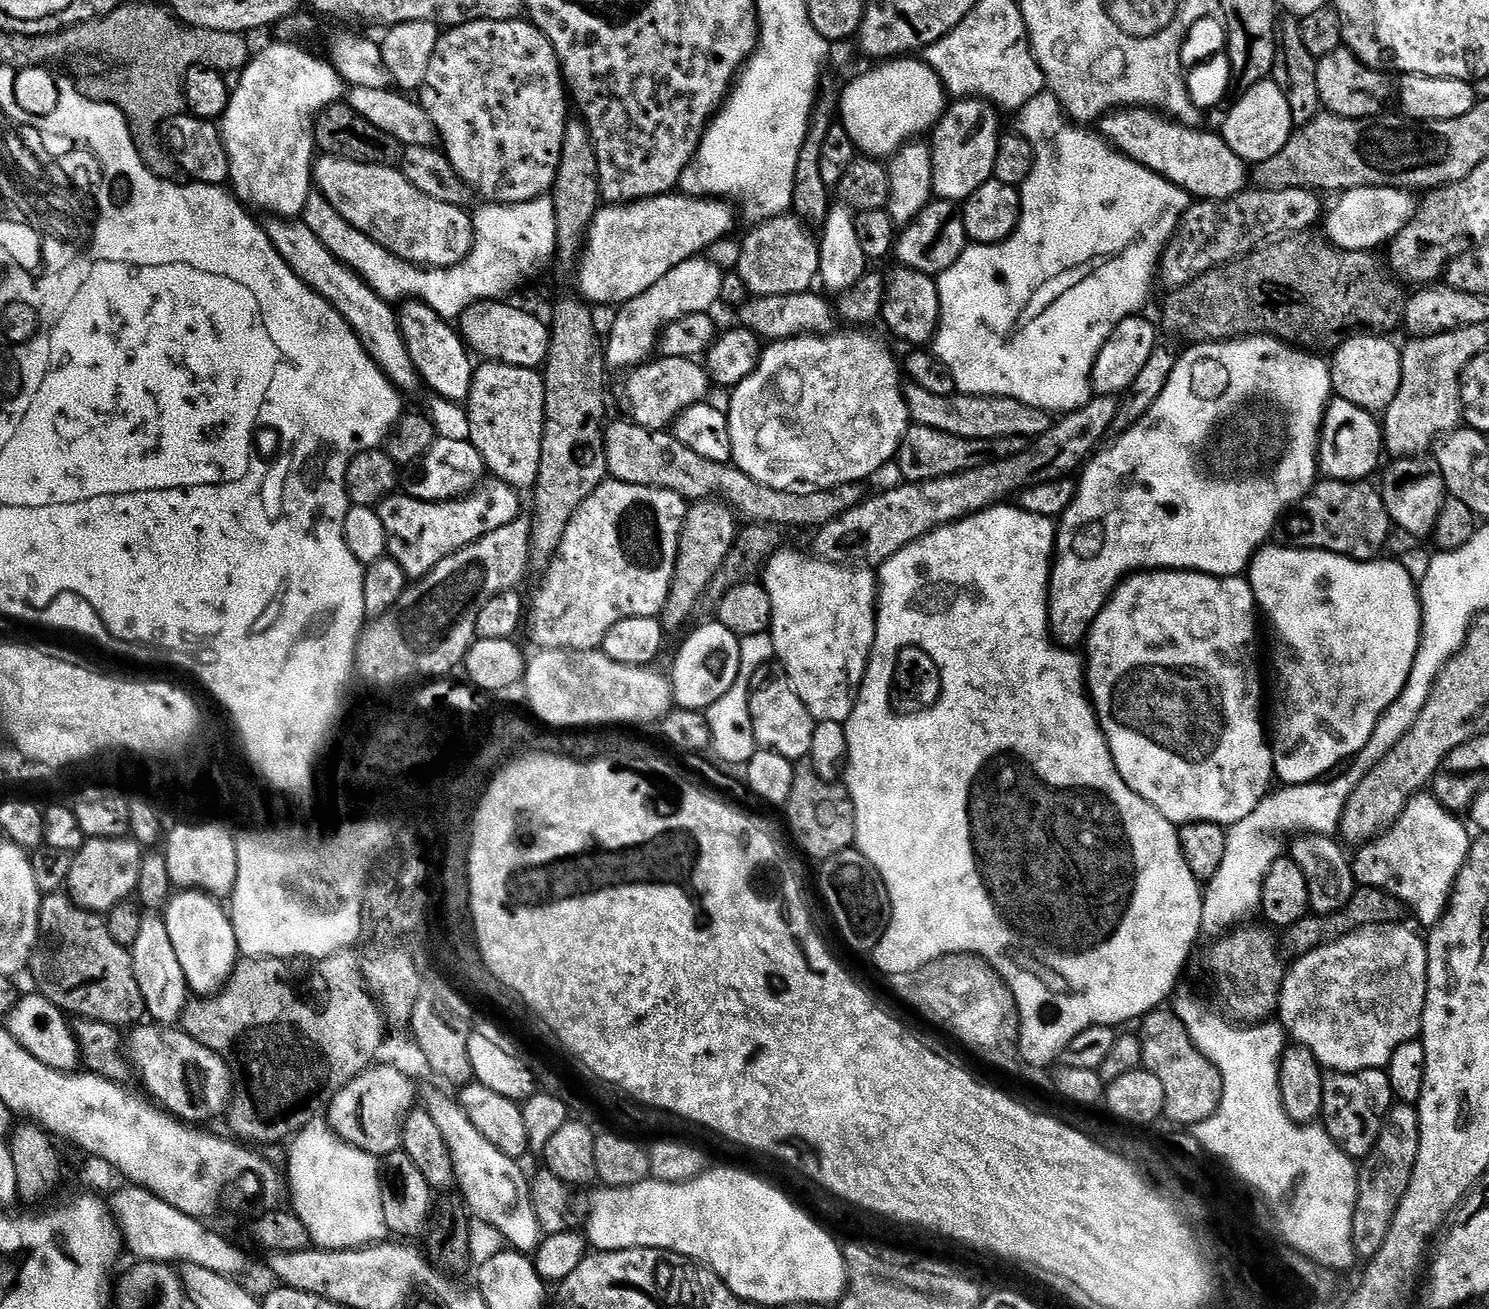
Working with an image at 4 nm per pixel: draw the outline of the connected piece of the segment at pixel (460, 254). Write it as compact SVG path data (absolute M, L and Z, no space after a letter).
M324 154L315 161L314 184L319 195L321 192L332 203L333 210L341 216L344 224L357 228L398 258L408 260L423 269L458 267L470 260L475 242L471 215L463 208L438 202L438 198L422 194L422 190L411 184L400 168L358 164L353 160L343 160L335 154Z

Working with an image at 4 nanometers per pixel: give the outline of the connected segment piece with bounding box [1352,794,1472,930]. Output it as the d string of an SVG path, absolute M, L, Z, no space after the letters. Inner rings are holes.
M1416 794L1409 800L1400 819L1391 825L1379 838L1371 844L1365 844L1352 864L1352 874L1357 885L1368 890L1379 890L1381 893L1392 897L1398 894L1398 902L1405 905L1416 915L1418 923L1424 930L1430 930L1444 916L1450 901L1446 899L1446 892L1452 892L1450 882L1456 882L1454 874L1459 874L1462 866L1468 861L1468 852L1472 849L1472 840L1468 836L1467 827L1463 823L1450 826L1457 817L1437 802L1431 794Z

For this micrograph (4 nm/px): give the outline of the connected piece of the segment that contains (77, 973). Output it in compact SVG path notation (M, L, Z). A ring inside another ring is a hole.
M65 894L45 895L41 906L40 927L43 935L52 943L52 949L48 957L40 964L38 984L98 984L98 1004L92 1004L90 1020L98 1023L106 1023L115 1026L128 1024L132 1026L141 1015L145 1015L145 1005L142 990L139 989L138 978L134 974L134 962L132 953L127 947L116 941L116 936L104 925L105 917L86 908L80 907L79 903L71 895Z

